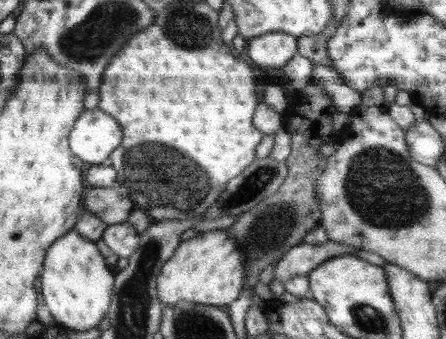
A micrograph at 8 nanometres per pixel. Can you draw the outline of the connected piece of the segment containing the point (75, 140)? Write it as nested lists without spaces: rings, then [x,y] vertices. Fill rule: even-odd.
[[[84,109],[75,120],[69,135],[68,144],[73,155],[79,157],[87,166],[93,163],[107,163],[111,152],[122,141],[121,126],[115,117],[103,113],[101,109]]]

